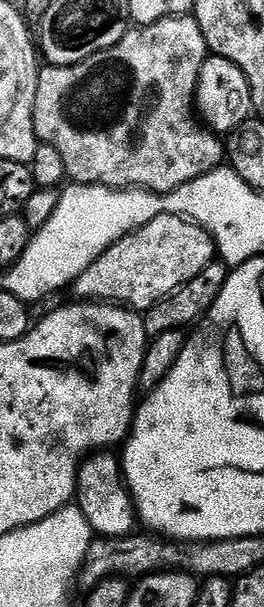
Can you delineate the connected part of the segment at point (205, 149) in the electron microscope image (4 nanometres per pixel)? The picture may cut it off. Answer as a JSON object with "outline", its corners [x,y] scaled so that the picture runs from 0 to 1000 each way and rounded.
{"outline":[[[686,26],[598,33],[564,43],[492,46],[417,79],[261,109],[170,107],[144,125],[144,152],[129,158],[129,211],[140,229],[163,239],[205,244],[235,257],[250,270],[258,293],[277,301],[311,306],[420,306],[428,310],[511,310],[519,313],[576,313],[587,320],[640,320],[697,306],[708,300],[750,297],[803,280],[830,280],[856,267],[856,241],[807,216],[773,206],[750,193],[742,178],[742,140],[765,119],[765,105],[795,94],[780,72],[780,59],[765,59],[765,46],[750,46],[739,28]]]}

